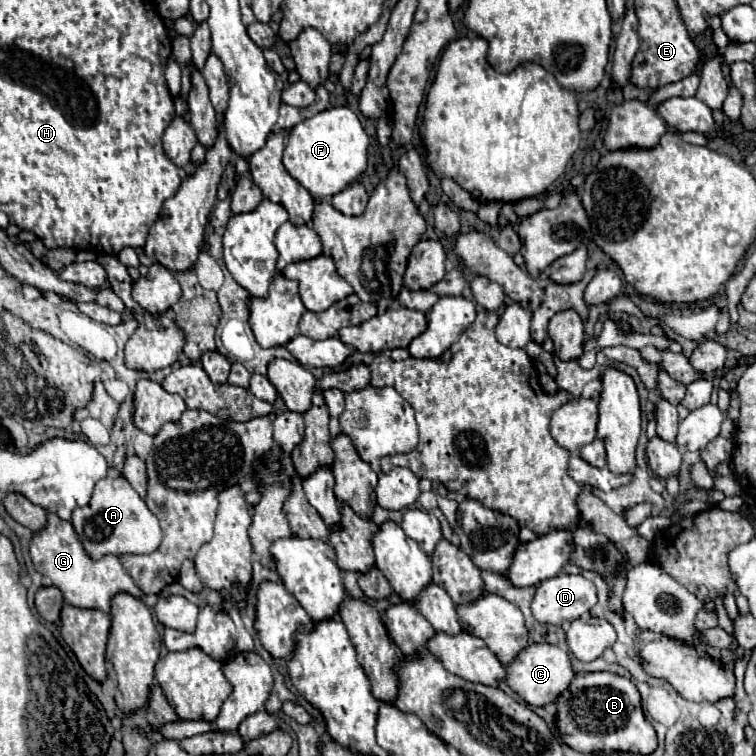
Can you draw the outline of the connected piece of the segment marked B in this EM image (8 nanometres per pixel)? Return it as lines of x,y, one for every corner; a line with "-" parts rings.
578,673
556,701
556,725
562,741
582,753
636,753
650,755
658,747
656,731
642,713
640,693
630,679
614,673

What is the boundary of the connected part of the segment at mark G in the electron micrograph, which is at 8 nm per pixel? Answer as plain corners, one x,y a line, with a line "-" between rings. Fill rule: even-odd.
48,513
48,525
46,525
46,529
42,529
42,531
38,531
34,535
34,541
30,545
30,557
32,557
34,569
40,575
48,577
52,581
52,585
62,591
64,601
68,605
74,605
78,609
100,609
100,611
104,611
104,613
110,615
112,599
118,593
128,593
128,595
140,599
150,609
156,605
158,597
142,593
134,585
134,581
130,579
130,575
124,571
124,567
120,565
118,557
106,555
100,561
92,561
90,557
86,557
86,551
82,549
82,543
78,541
78,537
76,537
74,527
70,525
70,521
62,521
54,513

